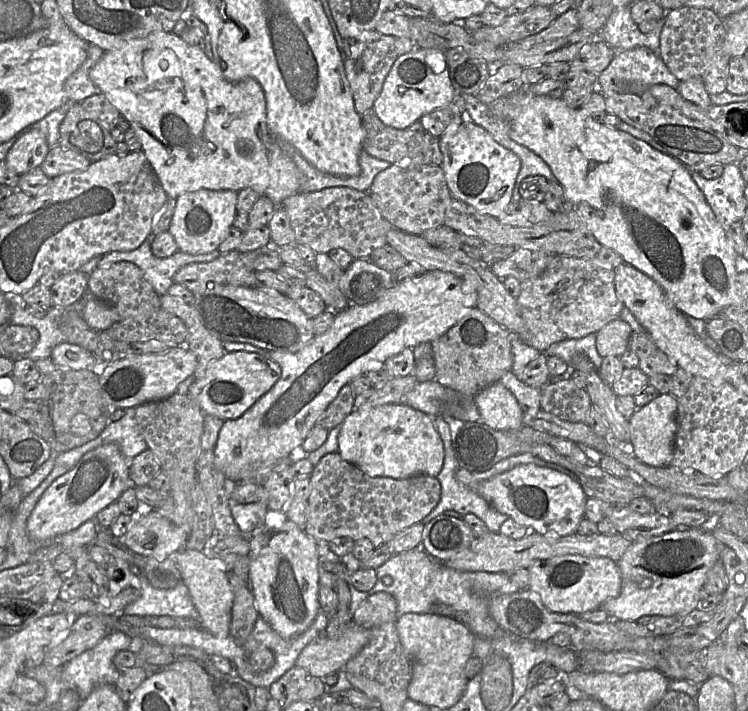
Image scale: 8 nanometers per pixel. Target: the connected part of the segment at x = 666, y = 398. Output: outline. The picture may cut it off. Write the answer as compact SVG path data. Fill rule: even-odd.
M670 393L668 394L659 394L654 400L649 402L648 404L637 408L632 417L629 419L629 426L630 426L630 441L628 445L622 445L627 446L633 455L639 459L641 462L643 462L646 465L652 466L652 467L666 467L671 464L673 453L674 453L674 441L675 441L675 435L677 431L677 422L676 422L676 413L678 408L678 399L676 399L674 396L672 396Z

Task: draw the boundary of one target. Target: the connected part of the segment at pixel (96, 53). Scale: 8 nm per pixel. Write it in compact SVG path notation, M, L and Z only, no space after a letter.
M88 44L86 59L65 83L65 93L68 101L81 103L89 96L101 92L91 81L89 72L103 56L104 52L99 46Z

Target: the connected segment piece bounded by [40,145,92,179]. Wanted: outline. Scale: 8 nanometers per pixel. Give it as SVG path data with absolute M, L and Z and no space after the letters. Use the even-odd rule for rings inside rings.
M56 145L50 149L40 167L46 176L53 179L69 172L83 172L88 169L91 163L80 153Z

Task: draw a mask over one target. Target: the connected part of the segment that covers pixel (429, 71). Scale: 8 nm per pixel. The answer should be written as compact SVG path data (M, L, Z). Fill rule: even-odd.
M415 46L411 52L398 56L373 105L377 116L385 125L405 129L425 114L452 102L454 87L450 80L445 51Z

